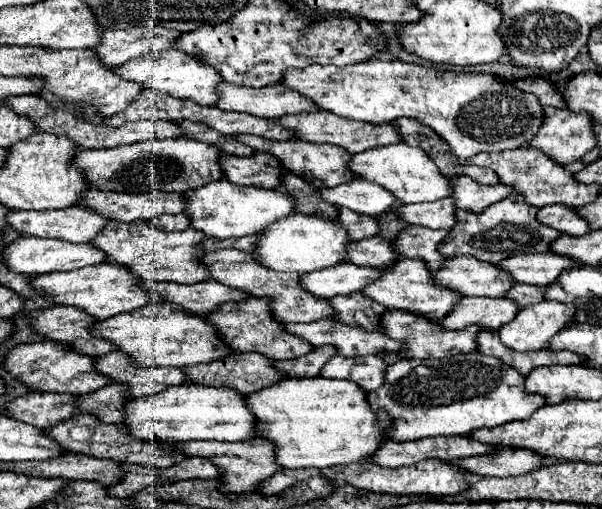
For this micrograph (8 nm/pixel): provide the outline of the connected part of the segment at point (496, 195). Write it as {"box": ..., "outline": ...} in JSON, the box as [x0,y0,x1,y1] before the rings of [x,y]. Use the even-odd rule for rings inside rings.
{"box":[452,175,512,213],"outline":[[[466,175],[452,177],[452,183],[454,183],[452,197],[456,199],[456,207],[468,209],[474,213],[480,213],[492,203],[512,195],[512,191],[508,191],[508,187],[500,187],[500,183],[488,187],[488,185],[476,183],[474,179],[468,179]]]}

